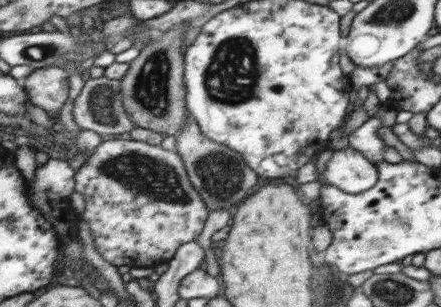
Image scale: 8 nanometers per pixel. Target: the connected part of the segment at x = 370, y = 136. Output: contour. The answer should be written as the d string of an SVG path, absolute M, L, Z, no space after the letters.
M373 116L347 136L347 144L360 151L370 162L383 162L383 152L388 145L379 136L379 128L383 126L379 117Z

